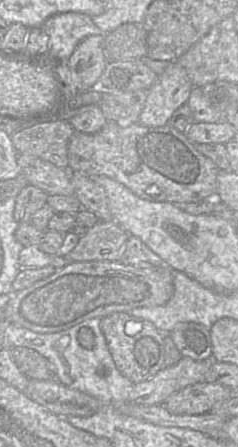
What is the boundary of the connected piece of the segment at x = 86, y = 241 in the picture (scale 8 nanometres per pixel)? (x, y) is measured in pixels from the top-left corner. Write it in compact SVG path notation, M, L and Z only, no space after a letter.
M114 220L99 221L81 236L68 262L118 261L128 233Z

